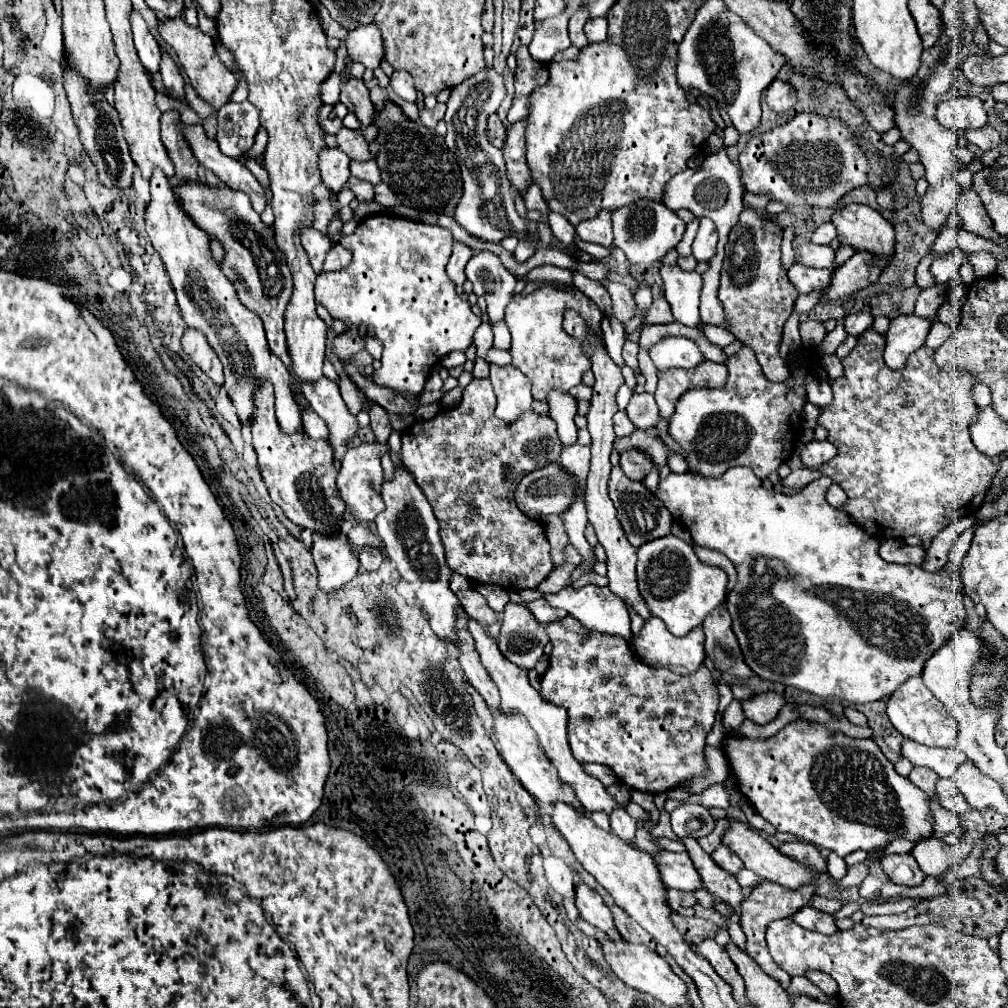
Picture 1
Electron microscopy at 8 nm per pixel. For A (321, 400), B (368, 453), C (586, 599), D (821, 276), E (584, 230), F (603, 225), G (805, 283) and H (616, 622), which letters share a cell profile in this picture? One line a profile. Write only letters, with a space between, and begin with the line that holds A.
A
B
C H
D G
E F

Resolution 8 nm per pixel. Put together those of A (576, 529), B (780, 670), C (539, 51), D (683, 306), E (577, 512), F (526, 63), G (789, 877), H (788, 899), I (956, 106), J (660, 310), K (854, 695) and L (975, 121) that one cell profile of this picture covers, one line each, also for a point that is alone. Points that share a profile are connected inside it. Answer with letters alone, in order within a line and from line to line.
A E
B K
C
D
F
G
H
I L
J

